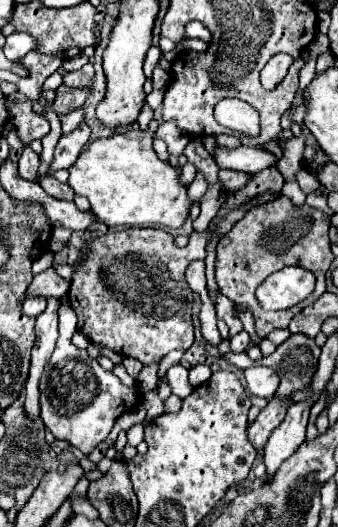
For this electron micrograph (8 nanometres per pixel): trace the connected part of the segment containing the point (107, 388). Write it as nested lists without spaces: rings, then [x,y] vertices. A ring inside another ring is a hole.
[[[62,306],[58,314],[60,336],[56,342],[56,350],[40,380],[40,418],[44,426],[54,434],[54,438],[66,440],[84,454],[90,454],[100,442],[108,438],[114,422],[128,410],[126,400],[122,398],[128,386],[124,386],[118,376],[104,370],[96,360],[92,360],[86,350],[80,350],[72,344],[72,336],[76,332],[74,310],[70,306]],[[80,400],[88,402],[80,408]]]

